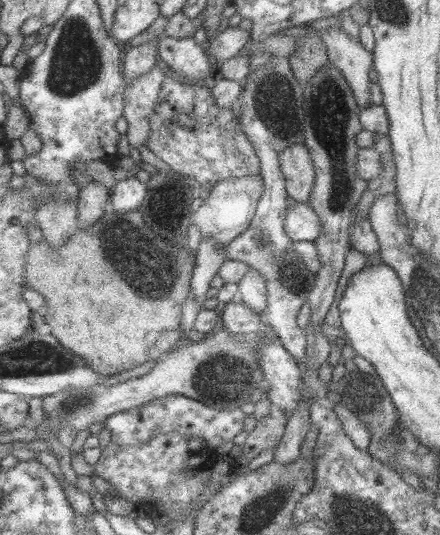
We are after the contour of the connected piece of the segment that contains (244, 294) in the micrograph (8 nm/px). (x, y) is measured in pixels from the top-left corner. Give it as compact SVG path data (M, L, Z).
M251 268L251 273L241 282L239 299L259 315L267 313L271 294L267 278L259 270Z

